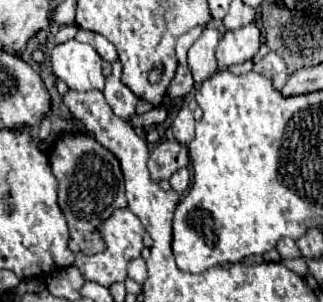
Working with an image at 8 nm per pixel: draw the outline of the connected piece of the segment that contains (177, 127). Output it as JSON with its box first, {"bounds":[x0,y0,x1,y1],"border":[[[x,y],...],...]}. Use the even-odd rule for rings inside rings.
{"bounds":[172,105,194,145],"border":[[[182,105],[182,109],[178,111],[178,115],[172,123],[172,131],[180,143],[188,145],[192,141],[192,137],[194,137],[194,115],[188,109],[188,105]]]}

